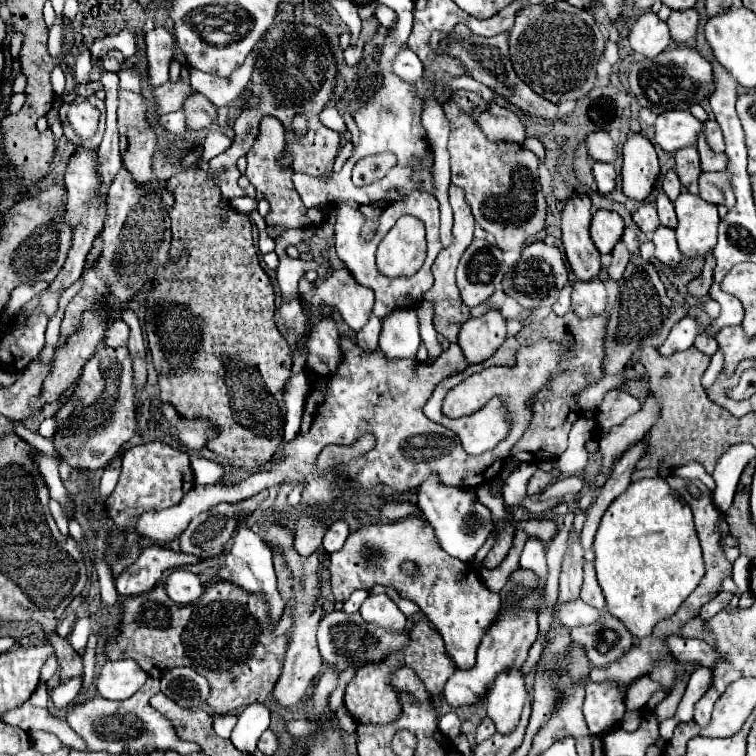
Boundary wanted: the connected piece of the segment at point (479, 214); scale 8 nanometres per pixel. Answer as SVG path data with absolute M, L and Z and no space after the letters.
M454 101L444 107L450 121L450 167L452 183L466 191L476 223L484 231L492 231L502 251L522 251L528 237L544 229L546 199L538 179L538 157L518 143L494 143L484 137L480 127L464 115Z

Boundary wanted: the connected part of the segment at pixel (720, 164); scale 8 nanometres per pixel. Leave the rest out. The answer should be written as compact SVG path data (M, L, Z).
M702 133L698 137L698 153L700 153L700 161L702 161L702 171L712 171L714 173L714 171L724 171L726 169L726 155L716 155L708 147Z

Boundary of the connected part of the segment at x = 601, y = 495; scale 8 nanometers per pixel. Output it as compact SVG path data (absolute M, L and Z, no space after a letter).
M642 439L640 443L632 445L624 455L622 459L614 465L612 469L612 475L610 479L606 481L604 487L600 487L594 503L590 505L590 509L586 511L588 519L584 523L584 529L580 533L580 543L582 543L582 549L584 549L584 561L594 561L594 549L592 549L592 543L594 543L594 535L600 527L600 519L602 515L606 513L608 505L630 485L630 475L638 463L638 459L644 455L648 443L646 439Z

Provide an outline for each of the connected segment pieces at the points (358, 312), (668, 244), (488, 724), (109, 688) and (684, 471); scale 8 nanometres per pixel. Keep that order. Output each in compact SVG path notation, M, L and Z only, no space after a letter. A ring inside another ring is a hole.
M340 267L340 269L334 269L330 273L330 277L324 277L324 279L318 279L316 283L310 283L308 279L302 279L300 281L300 297L310 303L312 307L316 309L336 309L340 311L342 319L354 329L354 331L360 331L370 313L372 313L372 305L374 305L374 291L370 291L368 287L362 287L356 283L356 279L350 275L350 271L346 267Z
M658 227L652 233L652 241L656 245L656 259L666 263L666 265L676 265L682 257L678 245L676 245L676 237L674 237L674 229L670 227Z
M486 717L482 723L480 723L480 727L478 727L478 731L476 731L476 743L482 743L484 739L488 739L488 737L492 737L496 733L496 727L494 727L494 721L490 719L490 717Z
M132 659L106 661L98 679L96 689L104 699L128 699L132 697L148 679L148 673Z
M692 461L692 463L684 465L684 467L678 467L676 475L684 477L684 479L700 479L710 491L714 491L714 479L712 479L712 475L708 475L706 469L698 461Z

